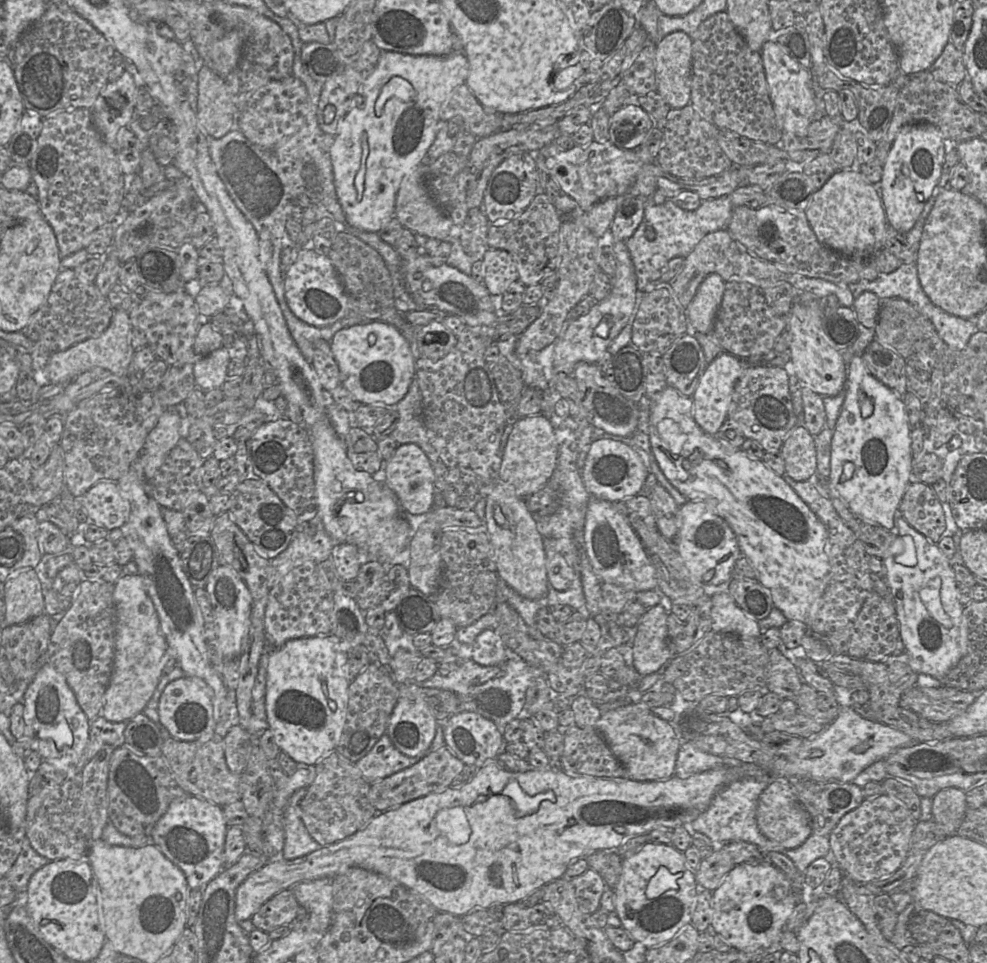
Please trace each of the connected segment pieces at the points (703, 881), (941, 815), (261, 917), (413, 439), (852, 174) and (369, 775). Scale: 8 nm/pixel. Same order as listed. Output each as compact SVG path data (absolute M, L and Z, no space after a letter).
M718 848L709 857L701 860L695 873L696 881L700 887L714 891L734 866L722 848Z
M955 787L940 790L932 798L933 819L941 825L946 836L957 833L966 814L966 793Z
M286 889L266 901L250 920L256 929L269 933L278 926L290 924L299 907L292 890Z
M414 377L406 395L397 404L386 406L387 410L395 411L398 420L390 434L399 445L413 443L418 445L428 457L431 464L441 461L433 447L425 425L422 411L422 398L417 379Z
M859 169L837 170L821 189L813 193L805 213L818 240L844 255L867 261L874 253L885 248L887 218L883 200L880 199L875 185L867 181Z
M384 734L374 747L355 763L355 766L364 779L372 784L414 765L423 756L404 755L393 745L389 736Z

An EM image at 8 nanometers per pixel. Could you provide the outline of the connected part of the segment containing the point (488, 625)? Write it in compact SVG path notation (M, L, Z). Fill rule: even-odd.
M493 609L482 616L472 625L457 628L455 641L458 647L458 656L461 662L456 670L447 676L438 672L428 680L418 683L425 688L438 688L455 693L459 699L458 712L470 711L490 719L501 731L513 719L521 718L524 714L525 693L531 681L546 674L526 663L523 659L507 659L497 666L482 666L471 657L471 646L476 637L486 629L495 630L497 620Z

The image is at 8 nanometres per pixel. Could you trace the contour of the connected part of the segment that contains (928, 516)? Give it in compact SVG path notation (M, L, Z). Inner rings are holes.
M911 481L898 512L912 528L935 544L945 534L946 522L941 502L927 484Z

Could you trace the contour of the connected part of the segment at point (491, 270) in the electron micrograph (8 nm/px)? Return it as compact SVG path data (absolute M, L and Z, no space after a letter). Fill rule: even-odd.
M489 248L482 258L482 263L483 285L491 295L502 295L513 282L518 281L517 266L509 252Z

